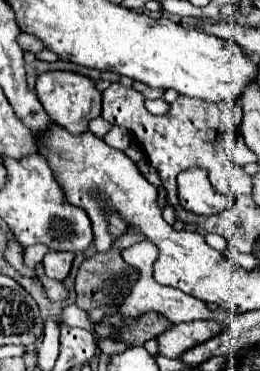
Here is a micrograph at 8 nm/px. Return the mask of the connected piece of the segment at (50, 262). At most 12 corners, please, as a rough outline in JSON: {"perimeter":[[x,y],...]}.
{"perimeter":[[49,251],[45,275],[63,281],[73,263],[69,251]]}

